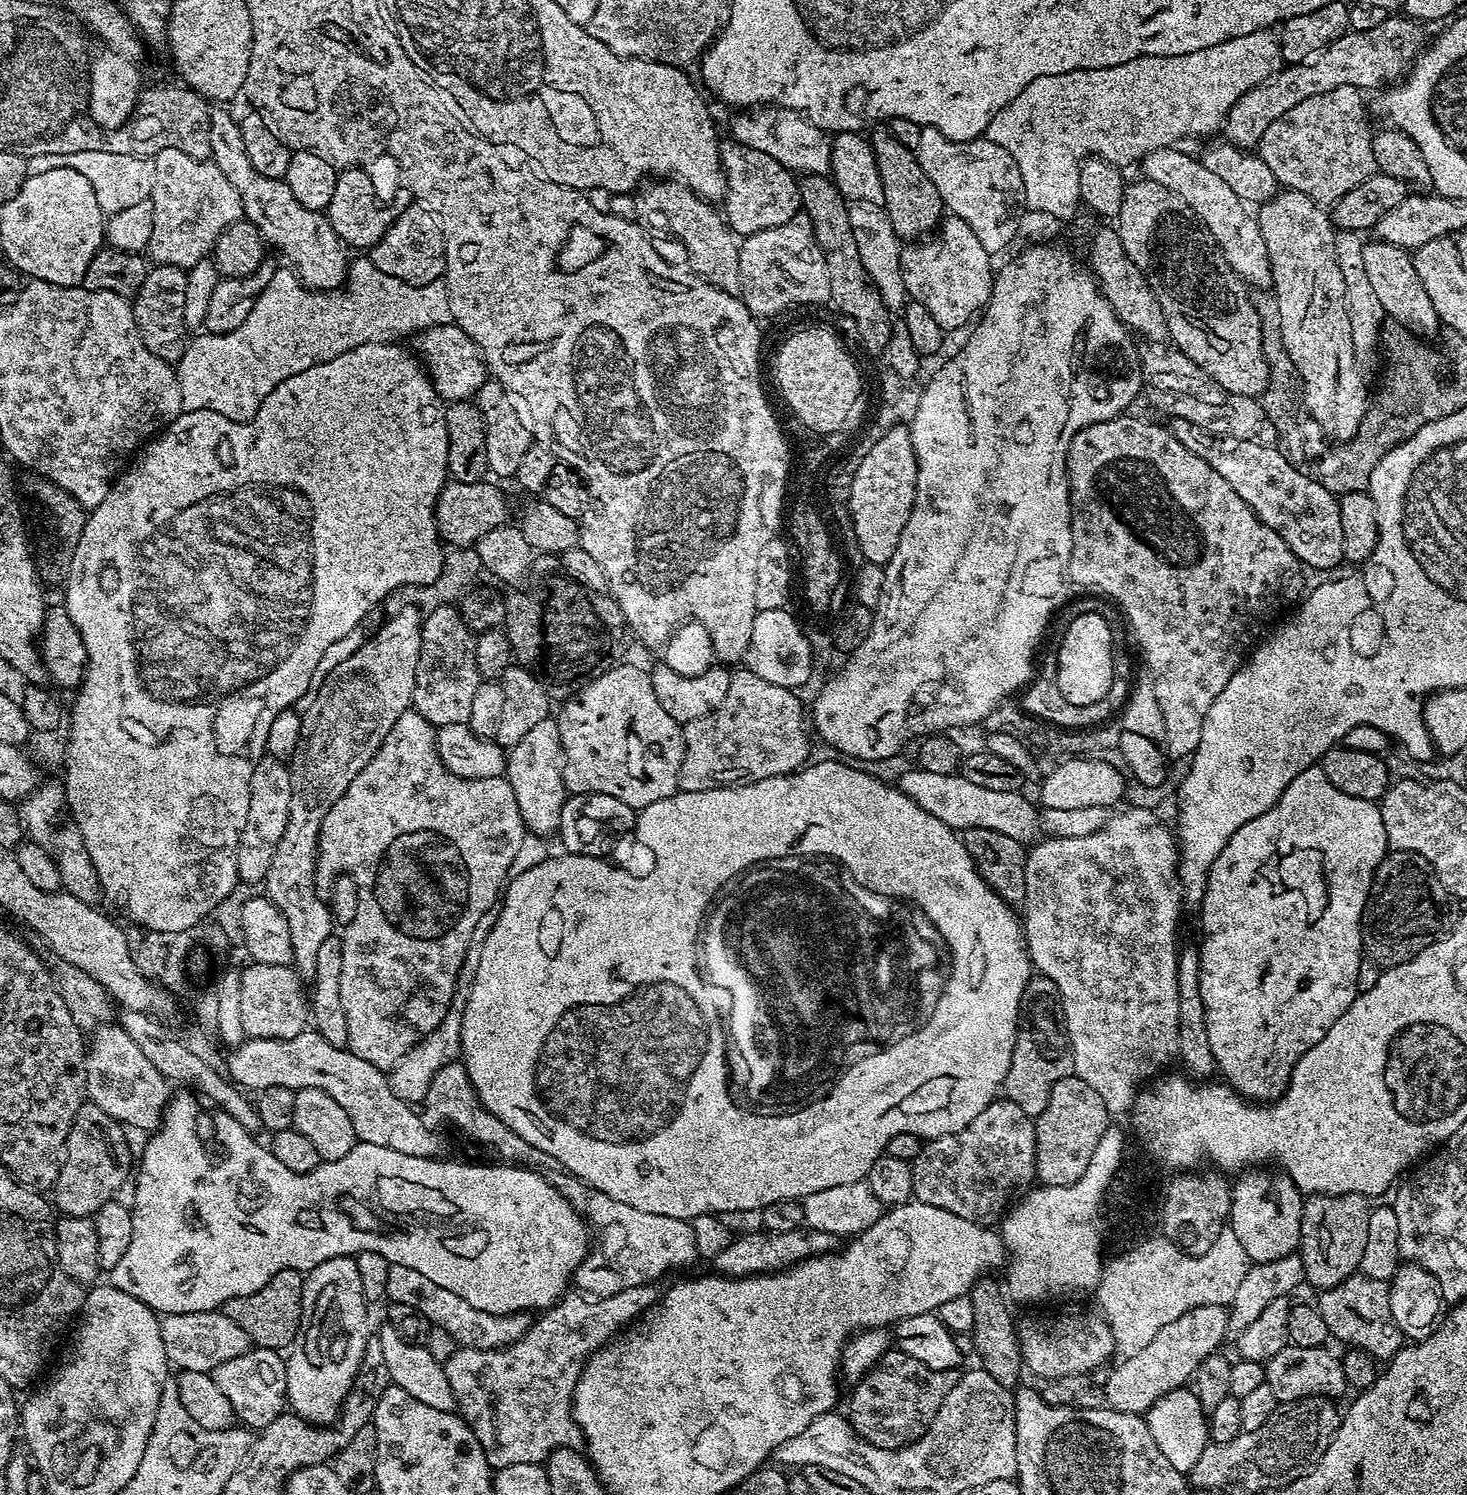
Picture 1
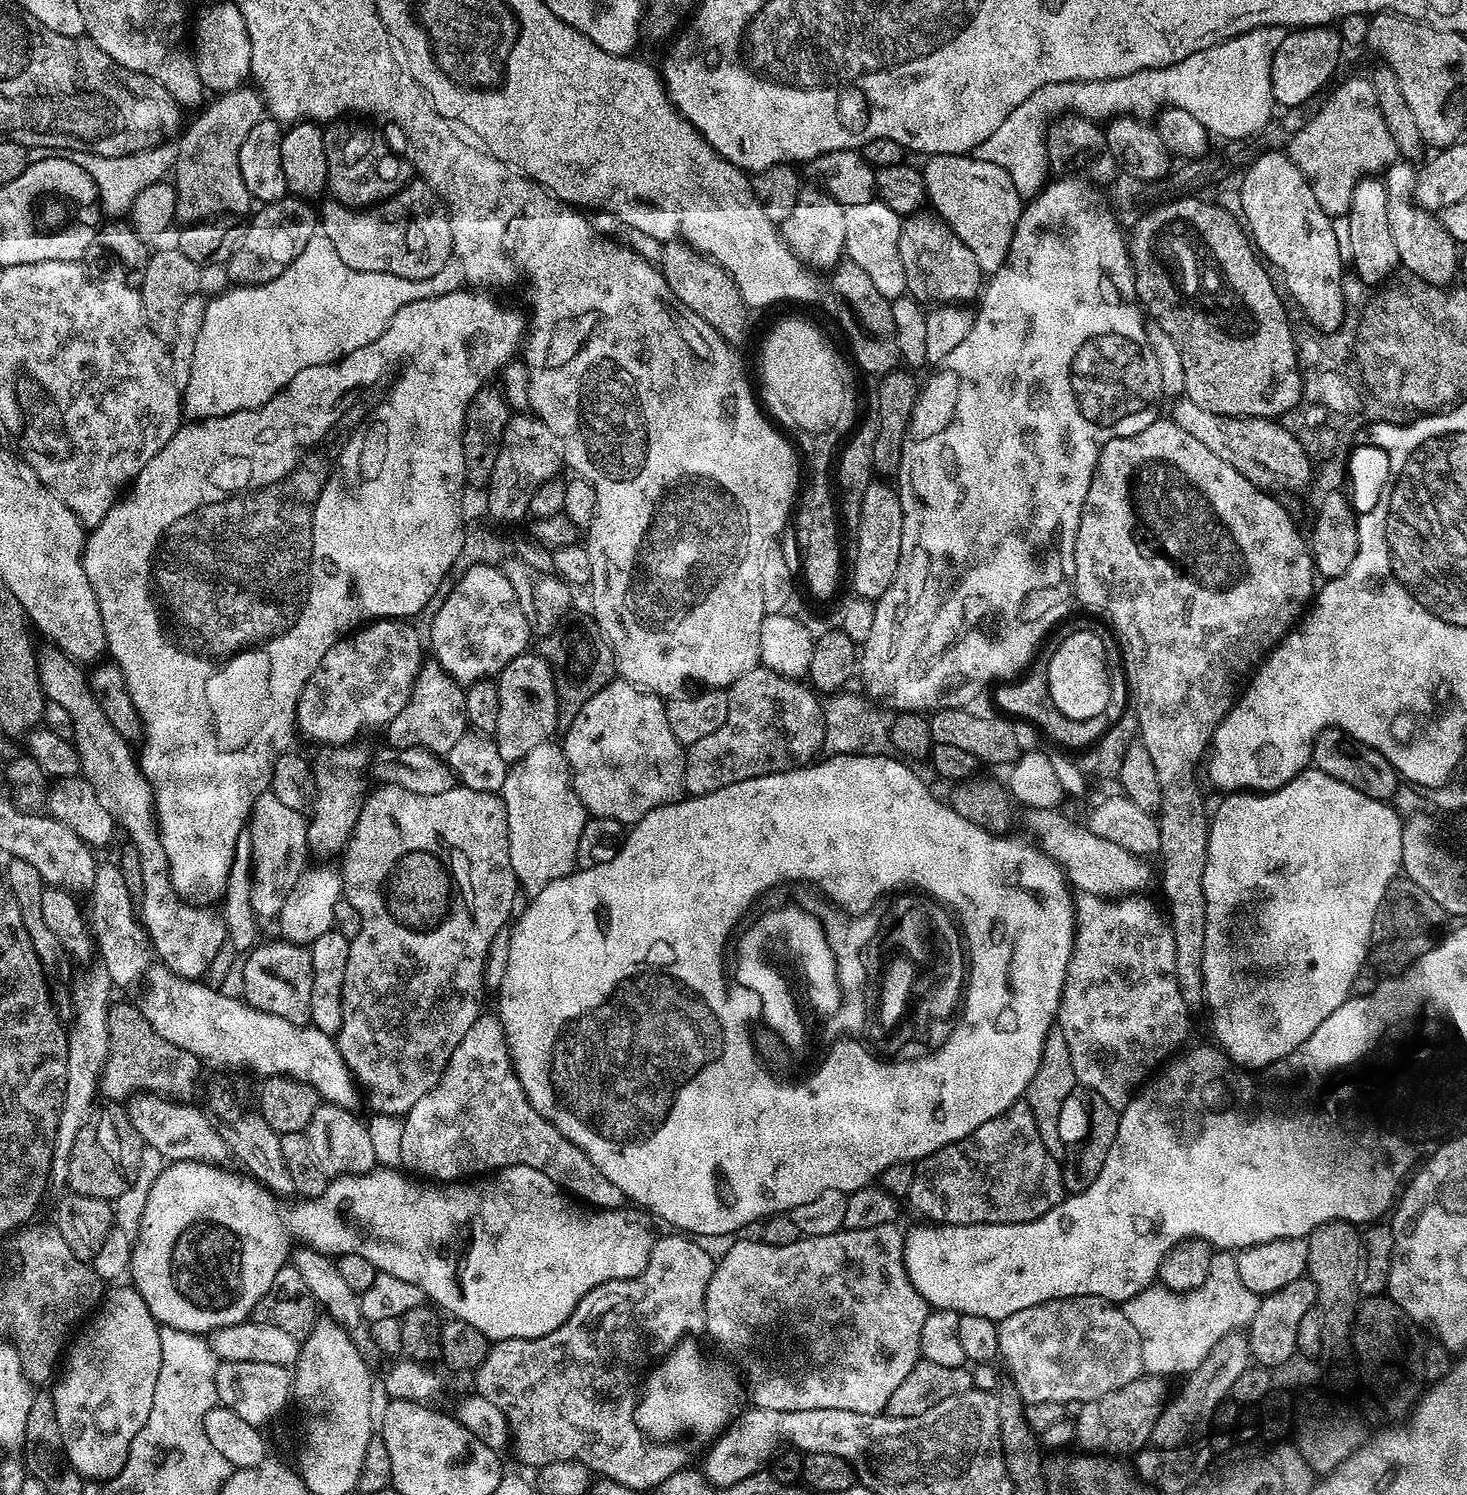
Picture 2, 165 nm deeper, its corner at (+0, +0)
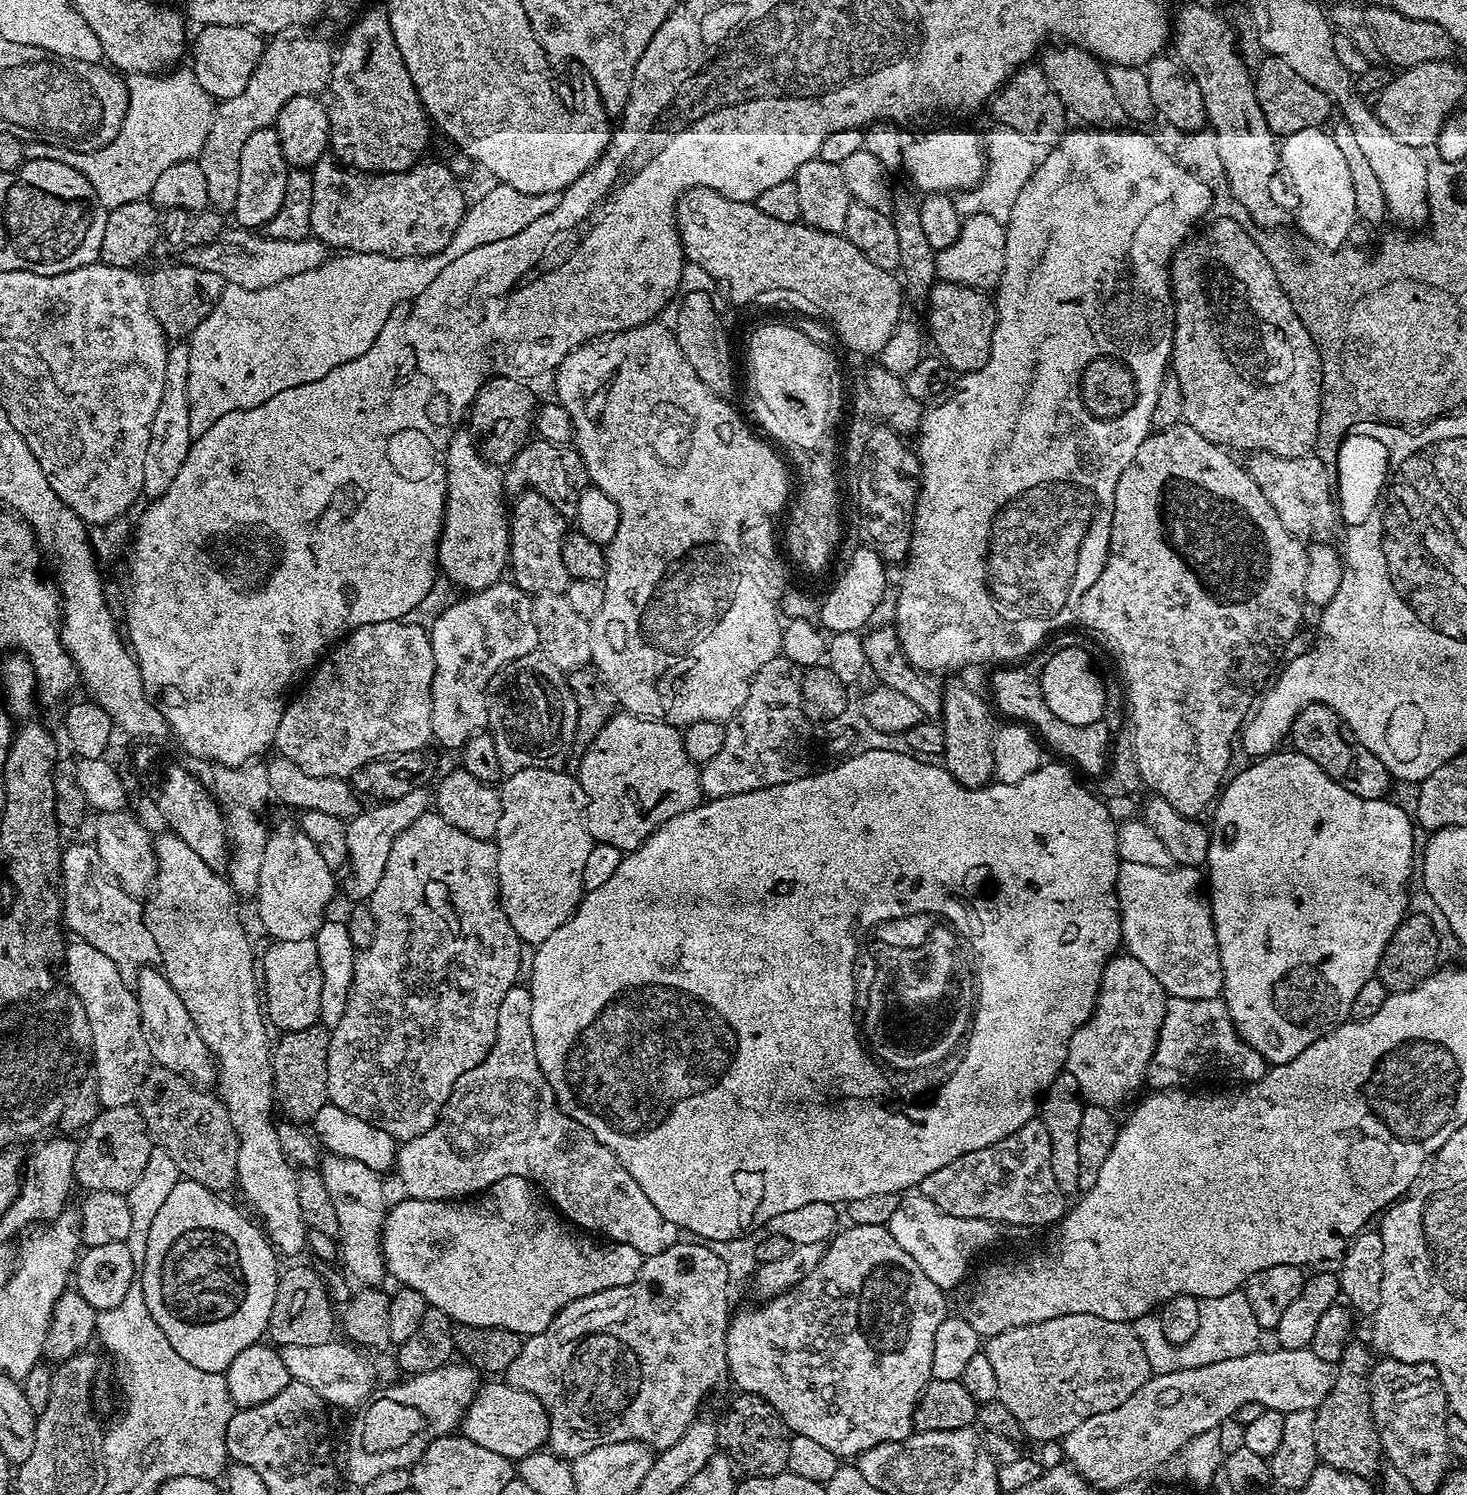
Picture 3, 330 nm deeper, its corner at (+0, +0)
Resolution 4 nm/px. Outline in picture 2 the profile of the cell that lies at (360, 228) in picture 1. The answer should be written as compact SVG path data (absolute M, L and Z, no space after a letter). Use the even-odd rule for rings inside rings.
M340 118L324 128L326 166L328 167L327 191L331 199L357 210L370 204L379 204L402 190L414 178L411 159L392 152L388 140L376 128L364 124L347 124Z

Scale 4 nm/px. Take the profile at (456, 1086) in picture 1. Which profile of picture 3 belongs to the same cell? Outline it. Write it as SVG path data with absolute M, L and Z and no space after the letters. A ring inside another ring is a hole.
M517 986L506 990L506 998L502 998L502 1006L498 1006L498 1026L490 1054L486 1054L486 1058L482 1062L478 1062L478 1066L474 1066L474 1070L466 1070L466 1074L462 1074L462 1078L458 1078L458 1082L454 1082L454 1090L450 1094L446 1106L437 1116L436 1124L430 1126L430 1130L426 1130L426 1134L418 1134L418 1138L410 1138L399 1145L394 1172L400 1175L400 1184L404 1187L403 1195L409 1200L459 1200L471 1198L483 1192L485 1188L498 1182L498 1178L517 1176L532 1181L537 1189L547 1197L552 1207L569 1224L585 1233L595 1234L608 1242L634 1246L634 1250L641 1252L645 1258L654 1254L662 1254L662 1250L670 1250L670 1246L678 1243L676 1225L670 1223L669 1220L664 1220L662 1214L658 1214L658 1206L654 1206L654 1202L650 1202L650 1198L646 1198L646 1194L642 1194L642 1186L638 1186L638 1182L634 1182L634 1178L630 1178L630 1170L626 1170L626 1166L622 1166L622 1162L618 1162L615 1154L606 1146L602 1146L602 1142L598 1142L598 1138L594 1138L594 1134L590 1134L590 1130L586 1130L586 1126L574 1122L574 1118L570 1118L570 1114L561 1110L554 1090L550 1086L550 1082L546 1082L546 1074L542 1074L542 1066L538 1066L538 1058L534 1054L534 1030L530 1030L531 1001L532 993L527 987Z

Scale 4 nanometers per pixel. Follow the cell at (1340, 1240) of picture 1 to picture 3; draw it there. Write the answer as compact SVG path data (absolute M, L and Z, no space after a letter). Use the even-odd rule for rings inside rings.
M1356 1338L1349 1340L1347 1346L1342 1350L1340 1359L1334 1368L1330 1394L1320 1403L1319 1408L1315 1409L1314 1442L1316 1443L1317 1457L1323 1463L1342 1472L1352 1472L1356 1476L1372 1478L1381 1471L1382 1449L1380 1447L1380 1431L1376 1429L1376 1423L1372 1417L1372 1403L1370 1402L1370 1386L1368 1385L1370 1371L1368 1352L1370 1353L1370 1348L1367 1343L1364 1343L1365 1345L1359 1344L1358 1340Z

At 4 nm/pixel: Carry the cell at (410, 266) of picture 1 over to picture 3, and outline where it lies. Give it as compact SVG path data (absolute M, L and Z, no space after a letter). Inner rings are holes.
M325 158L312 165L314 198L310 201L312 236L329 249L348 252L369 252L394 258L429 256L440 252L454 238L454 230L464 217L466 199L460 189L457 173L447 163L421 162L404 172L357 172L341 166L335 159Z

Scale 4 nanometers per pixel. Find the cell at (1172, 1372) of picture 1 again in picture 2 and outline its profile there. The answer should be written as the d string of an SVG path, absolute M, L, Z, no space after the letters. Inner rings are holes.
M1141 1374L1134 1382L1130 1382L1126 1386L1122 1386L1118 1390L1114 1390L1110 1394L1106 1394L1097 1400L1091 1400L1085 1404L1079 1405L1080 1412L1074 1416L1076 1424L1075 1443L1081 1444L1081 1449L1087 1450L1092 1454L1104 1454L1100 1452L1132 1452L1139 1453L1140 1449L1147 1445L1152 1439L1152 1428L1156 1424L1156 1417L1160 1412L1160 1405L1164 1396L1165 1381L1159 1376L1149 1376Z

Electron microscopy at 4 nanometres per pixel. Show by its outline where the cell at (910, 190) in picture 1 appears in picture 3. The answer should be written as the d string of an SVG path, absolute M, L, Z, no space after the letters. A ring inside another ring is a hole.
M938 282L928 293L927 333L936 343L935 351L943 356L953 373L977 372L990 358L996 329L996 302L987 291L963 288L960 284Z

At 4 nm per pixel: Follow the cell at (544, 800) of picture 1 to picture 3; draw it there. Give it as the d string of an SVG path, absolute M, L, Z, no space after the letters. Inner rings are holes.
M556 766L518 770L511 773L498 788L502 818L498 818L494 843L498 850L500 904L521 941L527 945L530 943L530 946L545 941L576 911L584 893L583 867L594 843L588 832L586 801L580 781L573 773L571 776L560 770Z

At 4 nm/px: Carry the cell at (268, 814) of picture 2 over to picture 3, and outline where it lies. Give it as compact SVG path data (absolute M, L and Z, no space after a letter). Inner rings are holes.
M299 830L293 832L272 832L266 842L266 854L262 858L260 889L255 894L256 912L260 915L260 924L272 935L273 941L302 942L313 939L314 930L321 928L326 919L324 911L332 900L332 891L336 888L333 869L326 866L326 858L318 854L318 846L306 838Z

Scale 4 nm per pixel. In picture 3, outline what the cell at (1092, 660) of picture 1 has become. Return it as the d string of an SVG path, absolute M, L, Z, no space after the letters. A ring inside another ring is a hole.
M1060 648L1047 661L1043 661L1040 670L1042 698L1046 698L1046 706L1062 718L1062 722L1070 722L1074 726L1099 724L1105 719L1108 707L1108 694L1105 681L1100 681L1096 668L1092 665L1092 656L1084 648Z

